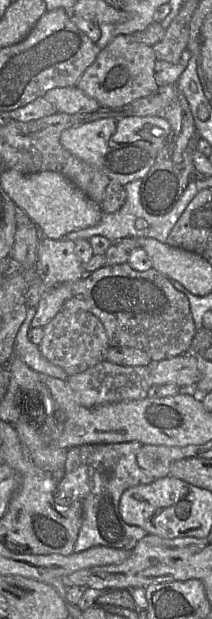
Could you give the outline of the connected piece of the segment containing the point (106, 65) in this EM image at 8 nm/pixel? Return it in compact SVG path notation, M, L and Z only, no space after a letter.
M119 35L98 53L95 61L79 78L76 86L86 95L95 99L101 107L122 107L137 99L147 97L157 90L159 86L157 86L154 71L156 61L152 46L132 40L130 35Z

